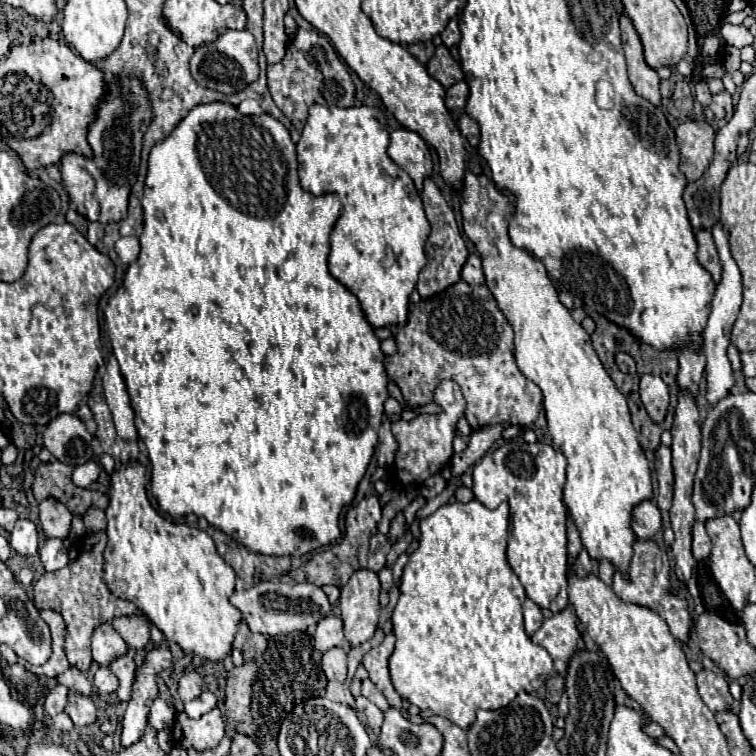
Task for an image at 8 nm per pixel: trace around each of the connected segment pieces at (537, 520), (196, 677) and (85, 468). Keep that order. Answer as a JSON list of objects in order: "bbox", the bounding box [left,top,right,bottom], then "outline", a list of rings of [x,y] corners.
[{"bbox":[474,437,568,613],"outline":[[[516,437],[504,445],[500,445],[496,451],[490,451],[484,455],[484,459],[478,461],[474,467],[474,497],[494,509],[502,501],[510,503],[510,515],[512,515],[512,531],[508,541],[508,563],[512,571],[518,575],[520,583],[526,589],[526,595],[540,607],[550,609],[552,613],[558,613],[568,607],[568,551],[566,551],[566,507],[562,501],[562,489],[566,481],[566,457],[556,451],[548,443],[526,443],[522,437]]]},{"bbox":[178,669,204,703],"outline":[[[194,669],[184,671],[180,675],[180,681],[178,681],[178,697],[184,703],[196,699],[202,693],[202,683],[204,683],[204,677],[200,673],[196,673]]]},{"bbox":[72,461,100,487],"outline":[[[90,461],[90,463],[84,463],[82,467],[76,467],[74,473],[72,473],[72,481],[78,485],[78,487],[88,487],[90,483],[94,483],[100,475],[100,465]]]}]

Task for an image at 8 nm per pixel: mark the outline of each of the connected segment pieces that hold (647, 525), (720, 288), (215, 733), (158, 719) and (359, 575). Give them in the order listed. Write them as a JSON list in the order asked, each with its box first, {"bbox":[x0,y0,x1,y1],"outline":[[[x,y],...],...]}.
[{"bbox":[632,501,662,541],"outline":[[[644,501],[638,507],[634,507],[632,529],[634,529],[634,533],[640,541],[642,539],[652,539],[662,529],[660,509],[656,505],[652,505],[650,501]]]},{"bbox":[704,223,742,405],"outline":[[[716,223],[712,227],[712,235],[720,253],[720,263],[722,263],[722,279],[716,285],[716,295],[712,301],[712,311],[708,317],[708,323],[704,327],[704,353],[706,353],[706,381],[708,381],[708,389],[706,389],[706,399],[716,405],[722,397],[726,397],[730,393],[730,389],[734,387],[734,375],[732,375],[732,367],[730,361],[726,357],[726,349],[730,345],[730,331],[732,325],[736,321],[736,315],[740,311],[742,305],[742,277],[740,277],[740,269],[736,265],[736,261],[730,255],[730,243],[728,243],[728,231],[722,227],[722,223]]]},{"bbox":[172,709,224,751],"outline":[[[212,709],[198,721],[186,715],[176,717],[172,737],[176,747],[180,749],[196,749],[196,751],[214,749],[224,737],[224,719],[220,709]]]},{"bbox":[148,699,174,731],"outline":[[[156,699],[150,707],[150,715],[148,715],[148,723],[156,729],[156,731],[162,731],[162,729],[170,729],[172,723],[174,723],[174,713],[168,709],[166,701],[164,699]]]},{"bbox":[340,569,380,645],"outline":[[[358,569],[342,587],[340,609],[350,645],[360,645],[374,635],[380,615],[378,597],[380,579],[378,573],[370,569]]]}]

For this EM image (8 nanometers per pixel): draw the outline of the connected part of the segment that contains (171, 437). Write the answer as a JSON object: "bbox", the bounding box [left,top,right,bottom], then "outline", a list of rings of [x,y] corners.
{"bbox":[104,103,388,557],"outline":[[[208,103],[194,107],[162,143],[152,147],[142,207],[142,251],[138,259],[130,263],[124,283],[116,295],[108,301],[104,317],[106,333],[112,341],[112,349],[132,401],[136,429],[146,445],[152,465],[152,495],[160,509],[170,517],[184,517],[188,513],[204,517],[212,527],[224,531],[254,553],[300,557],[300,531],[308,533],[308,537],[312,537],[320,547],[330,545],[340,537],[340,511],[344,505],[352,503],[358,483],[374,455],[384,415],[384,401],[388,399],[388,375],[384,369],[380,339],[366,321],[356,295],[330,275],[326,263],[330,251],[328,237],[342,211],[338,195],[328,193],[316,197],[300,187],[296,147],[286,127],[274,121],[272,115],[264,113],[258,117],[244,117],[232,105]]]}

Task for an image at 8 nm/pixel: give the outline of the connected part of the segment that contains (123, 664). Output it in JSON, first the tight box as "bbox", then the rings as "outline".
{"bbox":[110,653,136,701],"outline":[[[132,653],[124,655],[124,657],[118,657],[112,665],[110,665],[110,671],[118,677],[118,699],[120,701],[128,701],[130,695],[132,695],[132,685],[134,685],[134,679],[136,679],[136,663],[132,659]]]}

